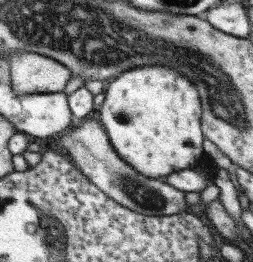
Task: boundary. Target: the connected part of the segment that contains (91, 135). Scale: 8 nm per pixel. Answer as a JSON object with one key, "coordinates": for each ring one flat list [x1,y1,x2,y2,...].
{"coordinates":[[77,119,67,132,57,136,56,145,66,151,72,161,89,176,91,182,97,184,111,198,116,199,124,207,142,215,169,216,185,213,191,205,187,202,186,193,173,187,165,179,151,179,141,175,133,165,129,165,121,155,113,148,105,132,104,124,100,120]]}

